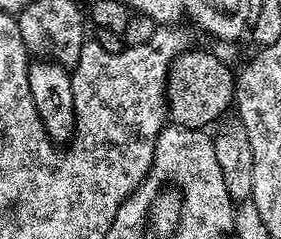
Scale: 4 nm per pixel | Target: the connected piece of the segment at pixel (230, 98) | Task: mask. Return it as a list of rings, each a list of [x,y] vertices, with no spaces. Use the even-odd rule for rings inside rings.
[[[185,49],[169,69],[169,81],[165,84],[167,114],[173,120],[197,120],[193,118],[217,118],[225,109],[230,109],[235,98],[235,74],[230,63],[221,62],[212,52],[206,50]]]

